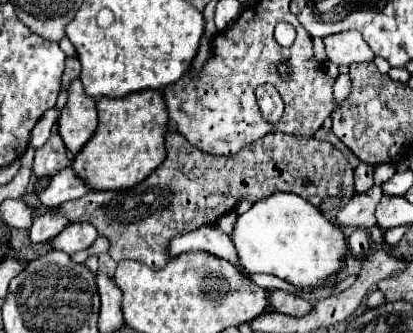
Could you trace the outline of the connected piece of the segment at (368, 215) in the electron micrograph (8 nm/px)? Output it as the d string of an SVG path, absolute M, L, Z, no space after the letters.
M371 186L367 192L355 194L349 204L337 214L337 224L341 228L371 228L375 226L375 208L383 196L381 186Z

